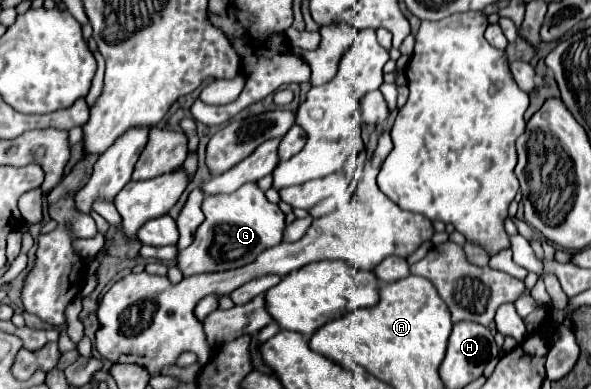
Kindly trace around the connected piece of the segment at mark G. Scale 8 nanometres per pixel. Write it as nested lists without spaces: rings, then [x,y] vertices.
[[[243,184],[233,194],[207,196],[203,200],[203,214],[205,222],[197,228],[193,244],[177,256],[177,268],[185,278],[201,272],[219,272],[245,266],[247,262],[253,262],[257,254],[283,240],[285,214],[277,204],[271,204],[265,198],[257,184]]]

